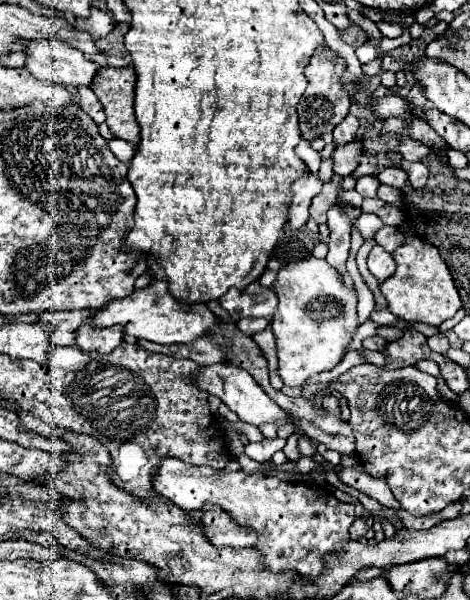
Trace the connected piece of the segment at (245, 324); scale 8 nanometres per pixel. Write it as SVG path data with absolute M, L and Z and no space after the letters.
M243 318L237 322L237 328L243 330L245 334L255 334L255 332L261 332L267 328L267 318Z

